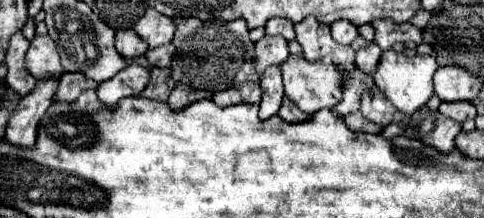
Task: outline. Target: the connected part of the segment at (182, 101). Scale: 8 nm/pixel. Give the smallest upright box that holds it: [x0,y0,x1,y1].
[168,83,210,109]

